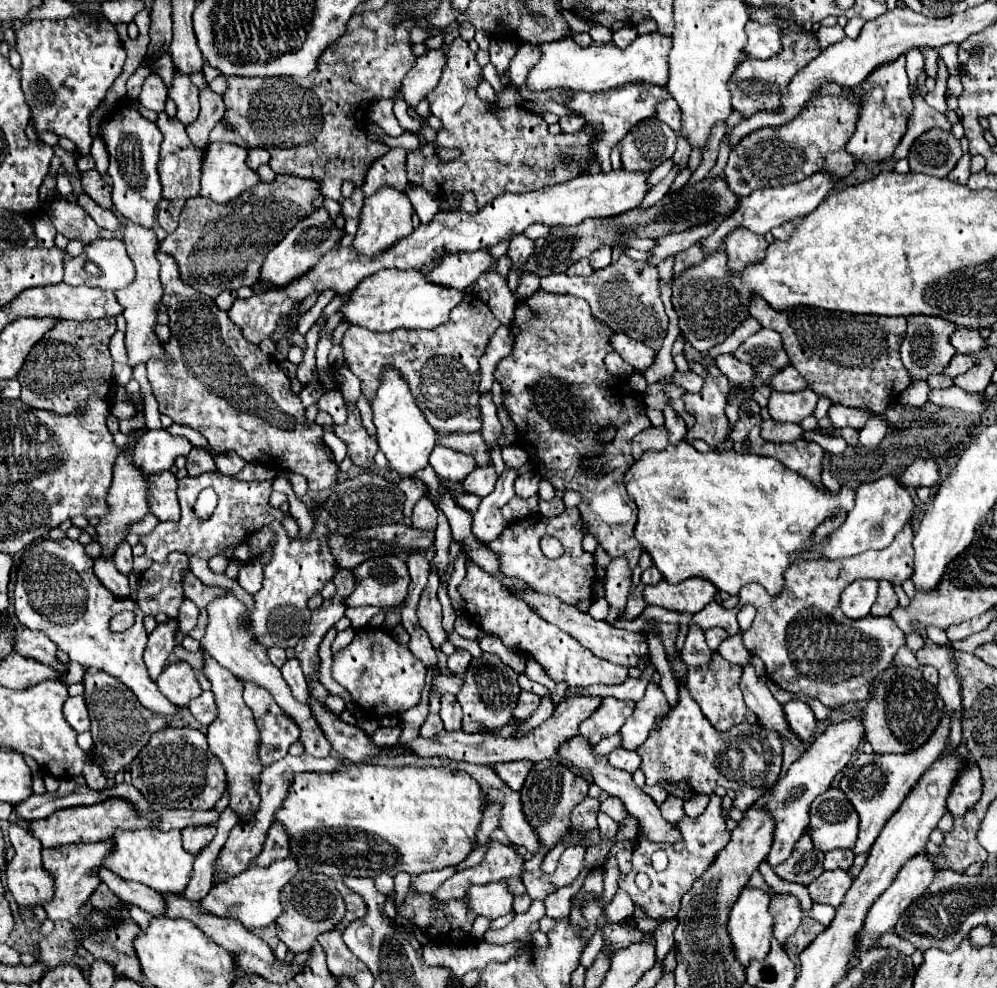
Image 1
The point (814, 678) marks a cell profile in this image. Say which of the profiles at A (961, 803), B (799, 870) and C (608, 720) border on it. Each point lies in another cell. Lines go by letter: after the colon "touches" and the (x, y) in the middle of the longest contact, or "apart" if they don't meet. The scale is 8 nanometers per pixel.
A: apart
B: apart
C: apart

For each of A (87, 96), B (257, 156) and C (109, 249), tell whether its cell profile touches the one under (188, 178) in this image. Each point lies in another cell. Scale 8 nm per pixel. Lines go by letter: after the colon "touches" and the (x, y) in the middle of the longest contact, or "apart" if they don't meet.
A: apart
B: apart
C: apart

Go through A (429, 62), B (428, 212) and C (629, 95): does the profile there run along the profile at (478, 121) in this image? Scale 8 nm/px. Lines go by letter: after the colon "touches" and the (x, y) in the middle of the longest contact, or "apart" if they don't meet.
A: touches (441, 72)
B: touches (424, 190)
C: touches (595, 148)

